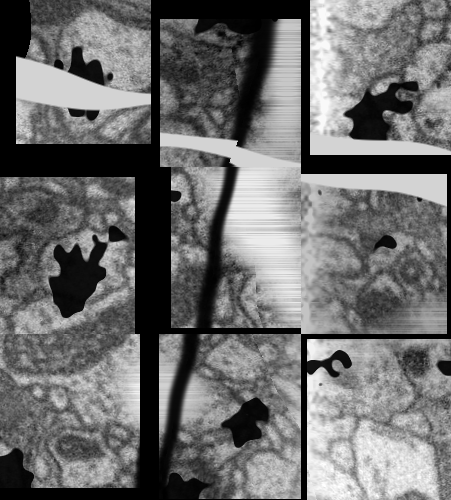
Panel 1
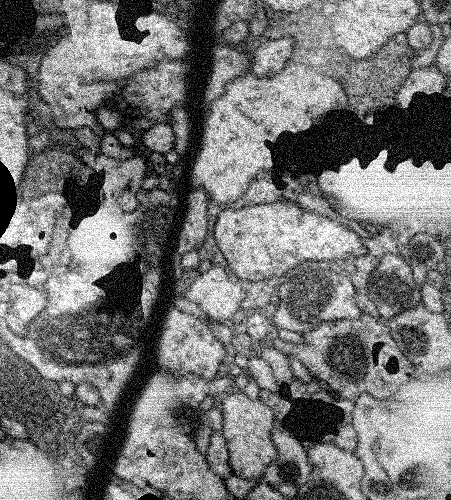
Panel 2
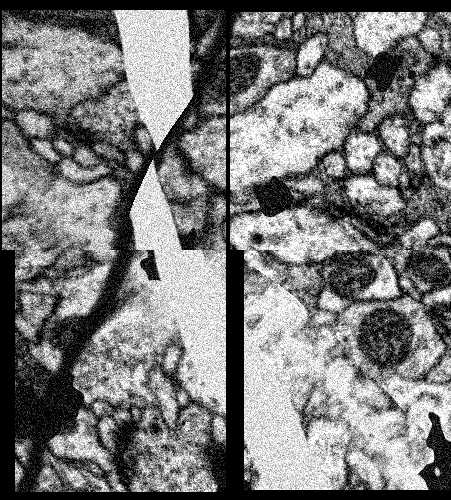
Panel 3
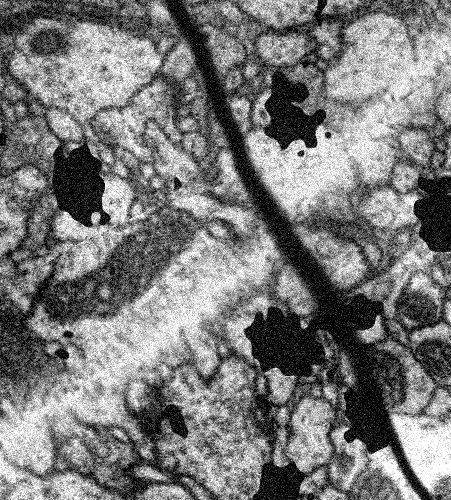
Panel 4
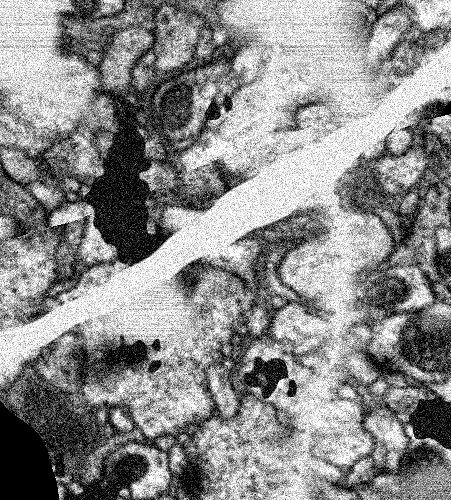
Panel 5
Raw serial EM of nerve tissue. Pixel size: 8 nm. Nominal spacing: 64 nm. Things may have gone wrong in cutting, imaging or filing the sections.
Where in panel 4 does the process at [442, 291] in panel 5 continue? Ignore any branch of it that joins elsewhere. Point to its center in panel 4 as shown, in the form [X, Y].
[396, 329]

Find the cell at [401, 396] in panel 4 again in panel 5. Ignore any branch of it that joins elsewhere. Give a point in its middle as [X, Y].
[431, 345]

